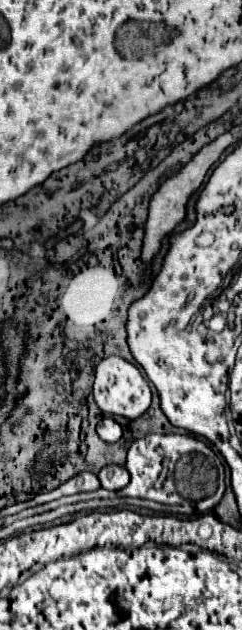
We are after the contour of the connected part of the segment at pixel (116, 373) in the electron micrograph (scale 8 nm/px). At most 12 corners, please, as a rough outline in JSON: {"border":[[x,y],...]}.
{"border":[[133,363],[95,367],[101,411],[129,419],[151,405],[149,381]]}

